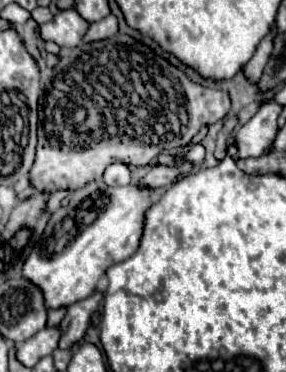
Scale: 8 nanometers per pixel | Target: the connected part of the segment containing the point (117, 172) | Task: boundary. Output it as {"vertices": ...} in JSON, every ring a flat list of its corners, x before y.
{"vertices":[[111,164,105,170,103,180,107,186,125,186,125,184,131,184,131,172,125,164]]}

